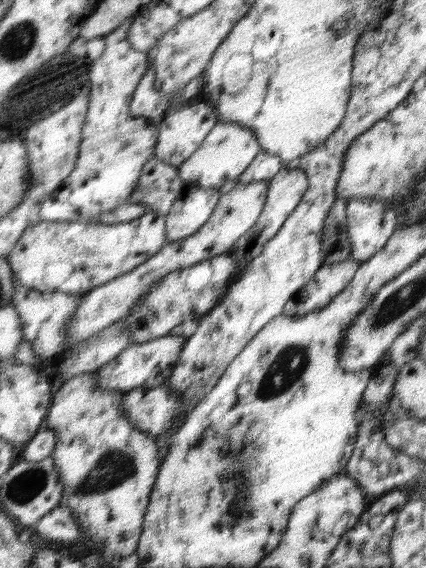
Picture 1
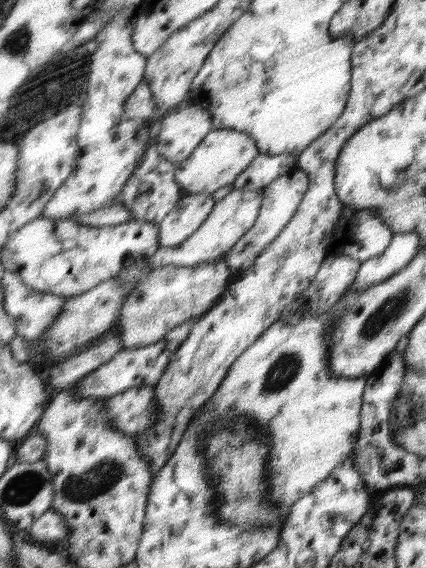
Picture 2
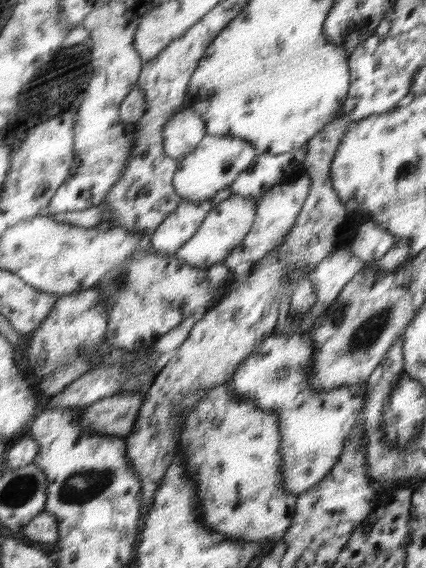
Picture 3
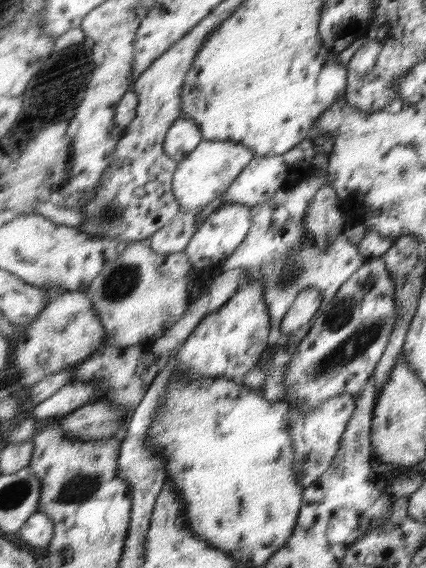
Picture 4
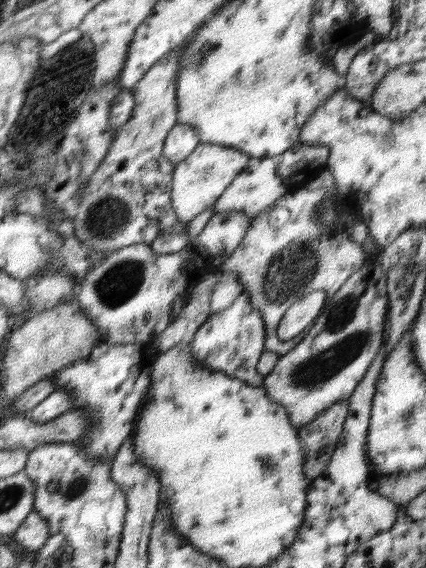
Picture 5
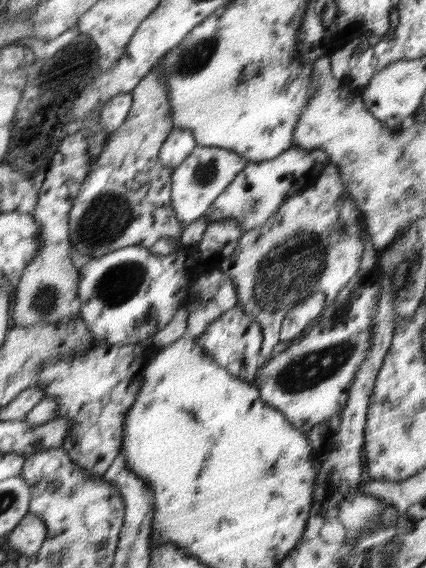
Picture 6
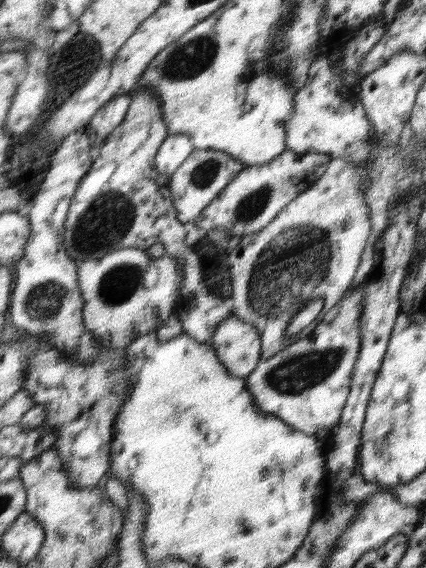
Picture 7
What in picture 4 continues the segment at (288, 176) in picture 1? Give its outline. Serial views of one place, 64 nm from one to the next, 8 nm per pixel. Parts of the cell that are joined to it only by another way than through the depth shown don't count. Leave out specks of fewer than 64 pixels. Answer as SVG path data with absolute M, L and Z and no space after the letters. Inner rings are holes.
M328 173L322 176L312 174L293 187L278 190L272 198L254 209L252 226L242 244L219 265L222 272L244 267L248 274L247 280L254 277L264 281L264 303L268 305L271 314L268 348L284 346L286 340L280 326L300 291L318 289L323 301L322 309L366 261L359 254L358 246L345 237L339 237L322 252L318 246L312 246L312 240L306 238L308 234L304 234L304 216L307 216L308 203L322 186L328 186L327 181Z

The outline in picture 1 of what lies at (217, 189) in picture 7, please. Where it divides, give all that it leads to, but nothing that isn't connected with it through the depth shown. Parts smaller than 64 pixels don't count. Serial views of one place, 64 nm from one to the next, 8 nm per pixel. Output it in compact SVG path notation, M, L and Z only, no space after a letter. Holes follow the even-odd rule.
M217 122L215 128L210 130L202 145L182 164L179 164L179 178L185 183L185 189L191 188L219 188L222 187L227 180L238 179L238 177L246 172L248 166L262 153L261 144L257 139L254 130L241 126L238 122Z

